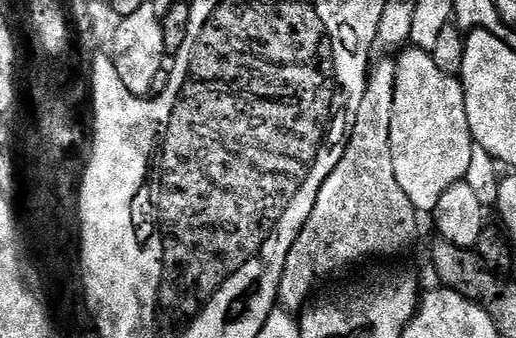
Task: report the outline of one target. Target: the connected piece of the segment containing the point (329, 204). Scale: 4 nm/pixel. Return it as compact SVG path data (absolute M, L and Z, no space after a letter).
M393 57L382 58L378 63L375 61L369 67L368 76L370 79L366 82L366 91L362 94L362 99L357 99L358 110L354 114L354 125L350 127L350 136L346 139L346 151L340 160L340 164L336 164L336 168L331 174L325 175L321 179L322 187L316 196L316 204L312 204L312 216L308 216L308 220L302 226L302 231L296 236L296 244L292 244L292 248L288 252L288 260L284 264L284 272L280 276L280 288L278 289L277 305L282 306L286 310L301 311L307 305L310 293L314 290L314 285L321 278L326 278L329 274L334 274L337 270L342 270L345 266L354 266L357 262L366 262L369 258L390 258L393 254L398 254L401 250L406 250L414 242L414 237L418 234L418 221L420 215L418 209L412 204L412 200L408 200L408 196L404 196L404 188L400 188L400 183L396 181L396 172L392 168L392 148L390 147L390 125L392 124L392 100L394 99L394 88L396 86L396 61Z

